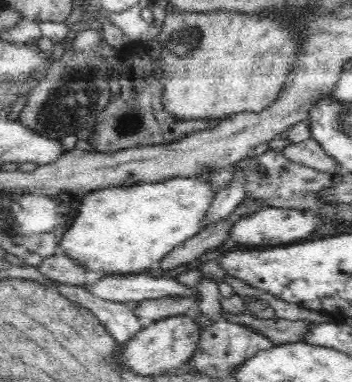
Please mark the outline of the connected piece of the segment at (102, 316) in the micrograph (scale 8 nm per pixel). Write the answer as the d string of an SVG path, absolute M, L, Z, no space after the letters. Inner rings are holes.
M49 281L51 281L52 288L62 296L91 310L96 319L106 328L106 331L119 343L128 342L145 326L145 323L138 319L136 313L130 310L124 302L98 298L84 287Z

